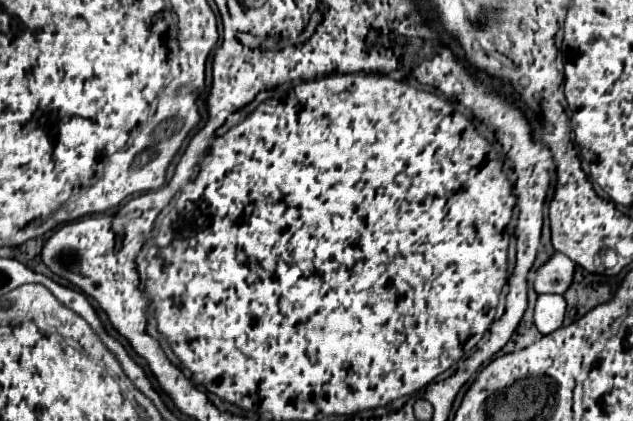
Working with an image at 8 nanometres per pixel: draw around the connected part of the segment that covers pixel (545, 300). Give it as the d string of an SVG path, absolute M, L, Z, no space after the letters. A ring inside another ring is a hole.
M538 295L534 309L534 323L542 335L562 327L566 313L566 301L562 295Z

